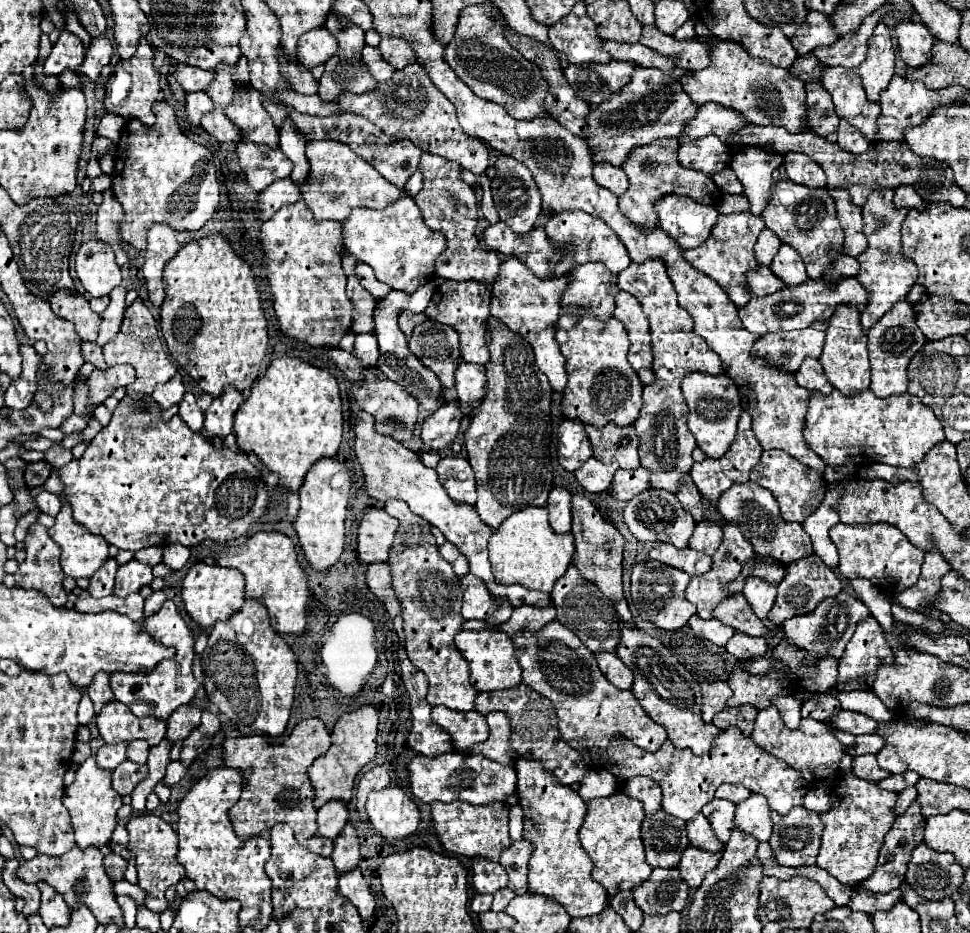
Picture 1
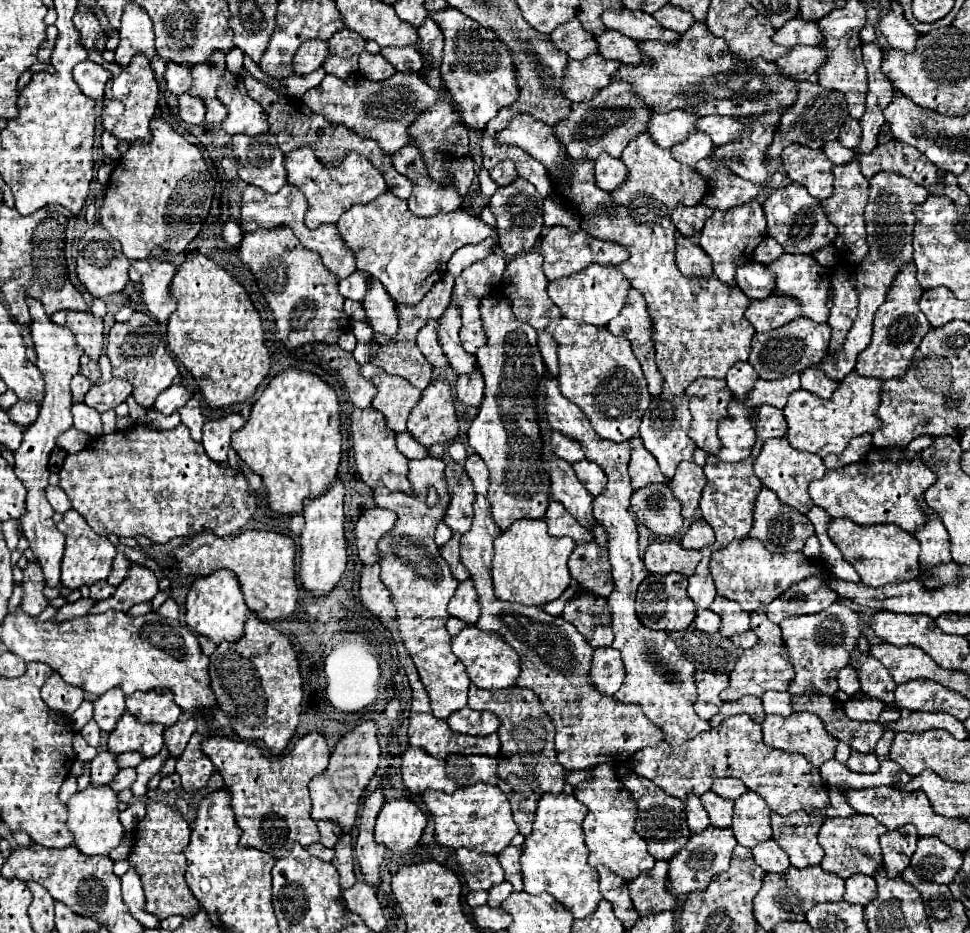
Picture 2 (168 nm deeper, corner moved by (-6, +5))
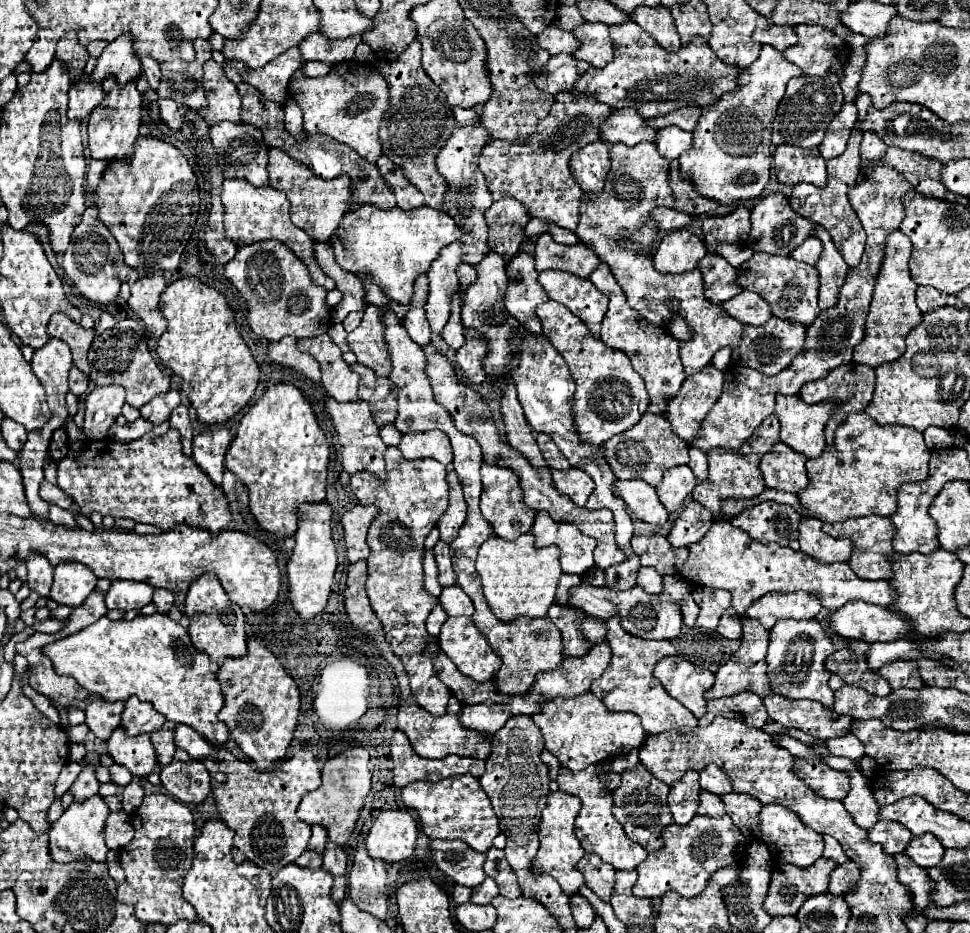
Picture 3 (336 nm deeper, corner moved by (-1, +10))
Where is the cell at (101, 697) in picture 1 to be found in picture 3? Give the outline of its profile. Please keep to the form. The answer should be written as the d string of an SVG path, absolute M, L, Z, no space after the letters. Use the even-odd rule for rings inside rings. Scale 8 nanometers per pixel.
M95 699L87 707L87 727L95 733L97 739L107 741L111 733L119 727L119 717L123 711L123 703L111 703L103 699Z

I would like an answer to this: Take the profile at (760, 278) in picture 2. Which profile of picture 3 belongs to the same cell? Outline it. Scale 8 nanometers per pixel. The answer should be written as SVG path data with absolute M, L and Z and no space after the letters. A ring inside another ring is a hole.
M707 253L697 269L703 275L703 285L705 285L705 297L711 303L721 303L727 301L731 297L735 297L737 293L741 293L743 289L735 283L735 269L719 255L711 255Z

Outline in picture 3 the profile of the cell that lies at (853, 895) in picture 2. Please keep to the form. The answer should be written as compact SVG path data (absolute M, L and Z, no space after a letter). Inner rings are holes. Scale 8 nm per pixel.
M847 861L843 865L837 865L835 871L831 873L829 891L833 895L843 895L851 887L855 887L857 881L859 881L859 869L857 869L857 865L853 861Z

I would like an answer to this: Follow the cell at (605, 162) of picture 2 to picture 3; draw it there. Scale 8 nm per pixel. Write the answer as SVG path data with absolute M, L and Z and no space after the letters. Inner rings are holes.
M595 141L585 145L583 149L575 151L569 161L571 173L579 187L585 193L597 193L603 189L603 181L609 173L611 159L609 159L609 145L603 141Z

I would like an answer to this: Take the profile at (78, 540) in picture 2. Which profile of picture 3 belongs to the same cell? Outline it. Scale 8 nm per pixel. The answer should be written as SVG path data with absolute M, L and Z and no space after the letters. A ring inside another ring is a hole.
M61 563L55 567L55 581L51 587L51 599L59 605L79 607L95 589L97 577L79 563Z

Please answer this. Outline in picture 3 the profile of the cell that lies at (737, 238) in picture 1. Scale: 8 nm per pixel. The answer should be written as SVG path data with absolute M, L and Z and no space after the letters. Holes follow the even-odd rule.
M737 207L731 215L725 217L705 217L703 221L703 233L705 233L705 245L711 249L711 245L721 243L745 243L751 231L749 221L749 209Z

